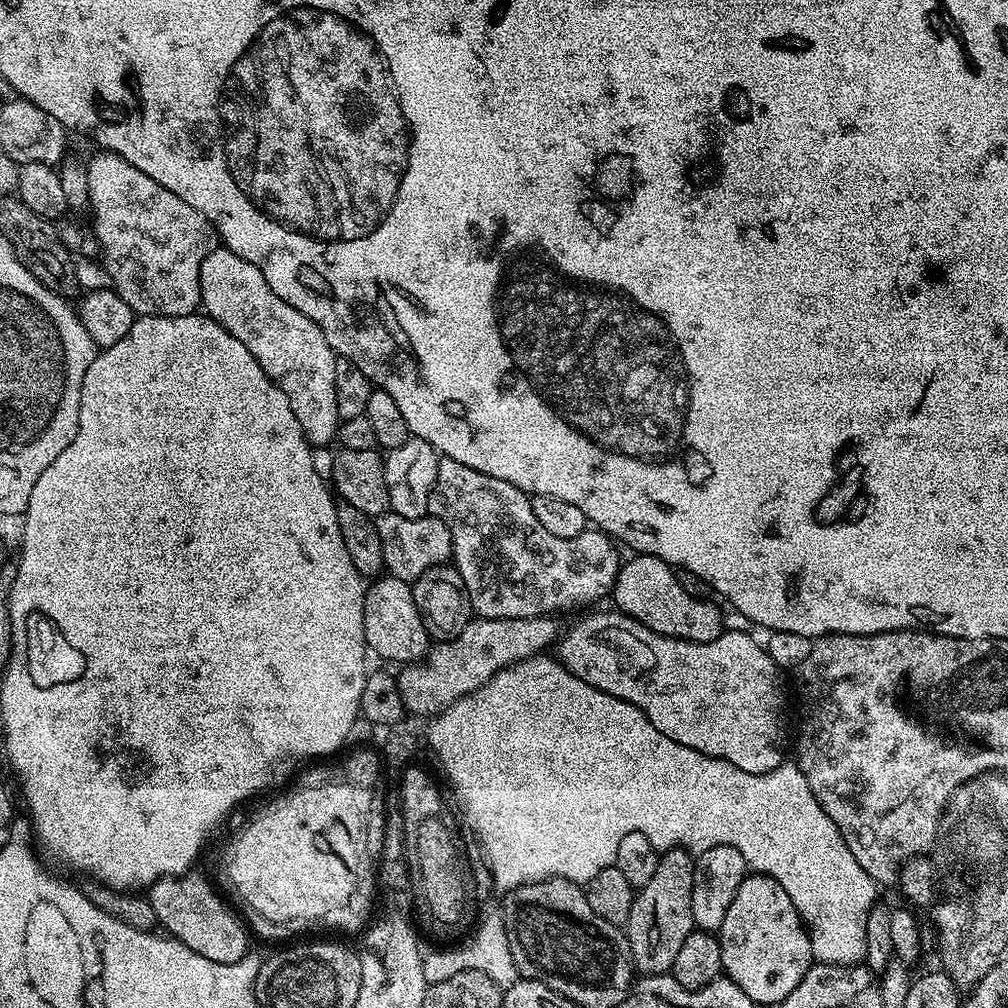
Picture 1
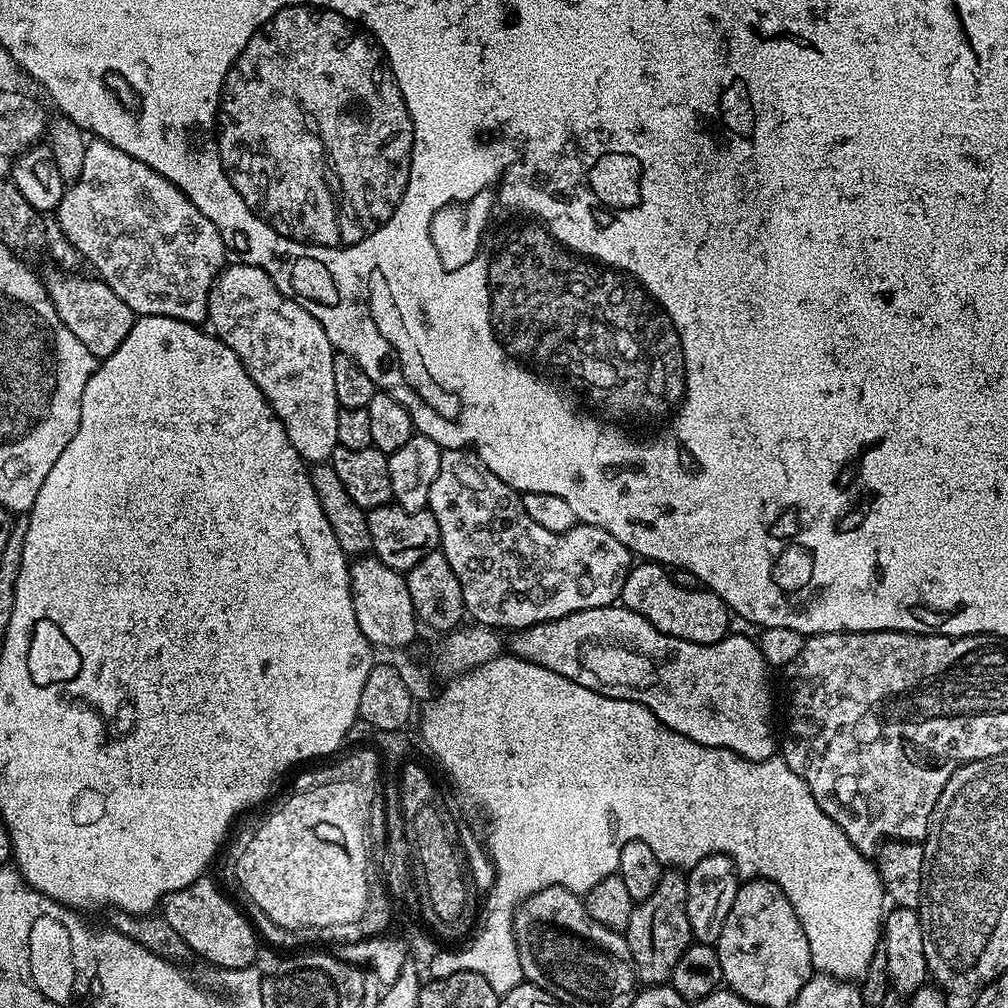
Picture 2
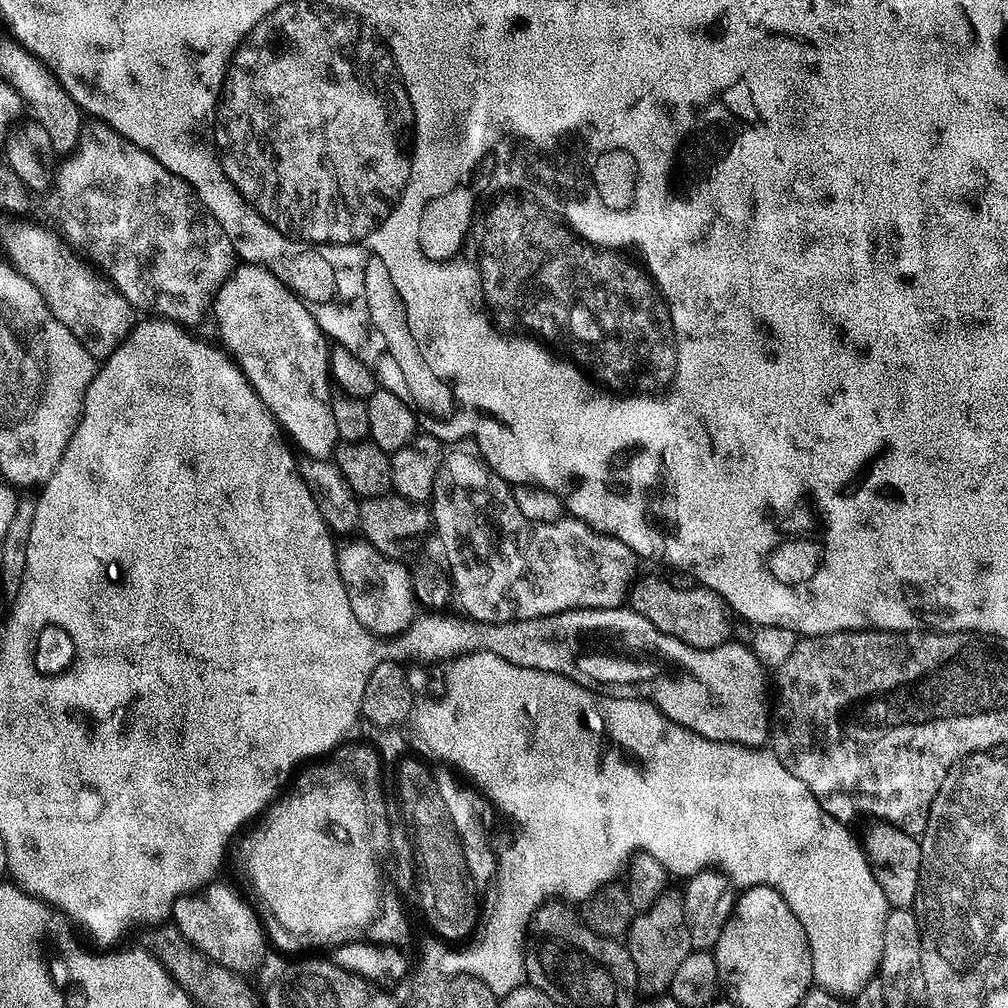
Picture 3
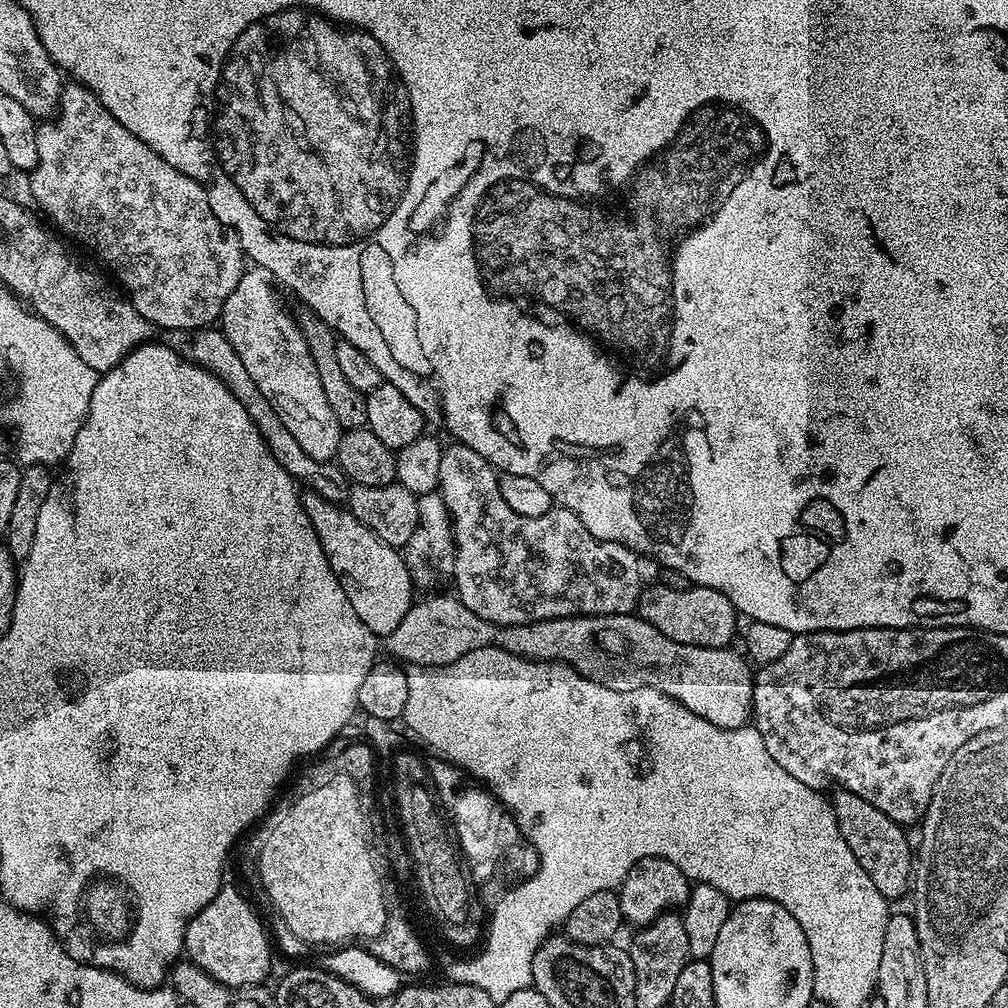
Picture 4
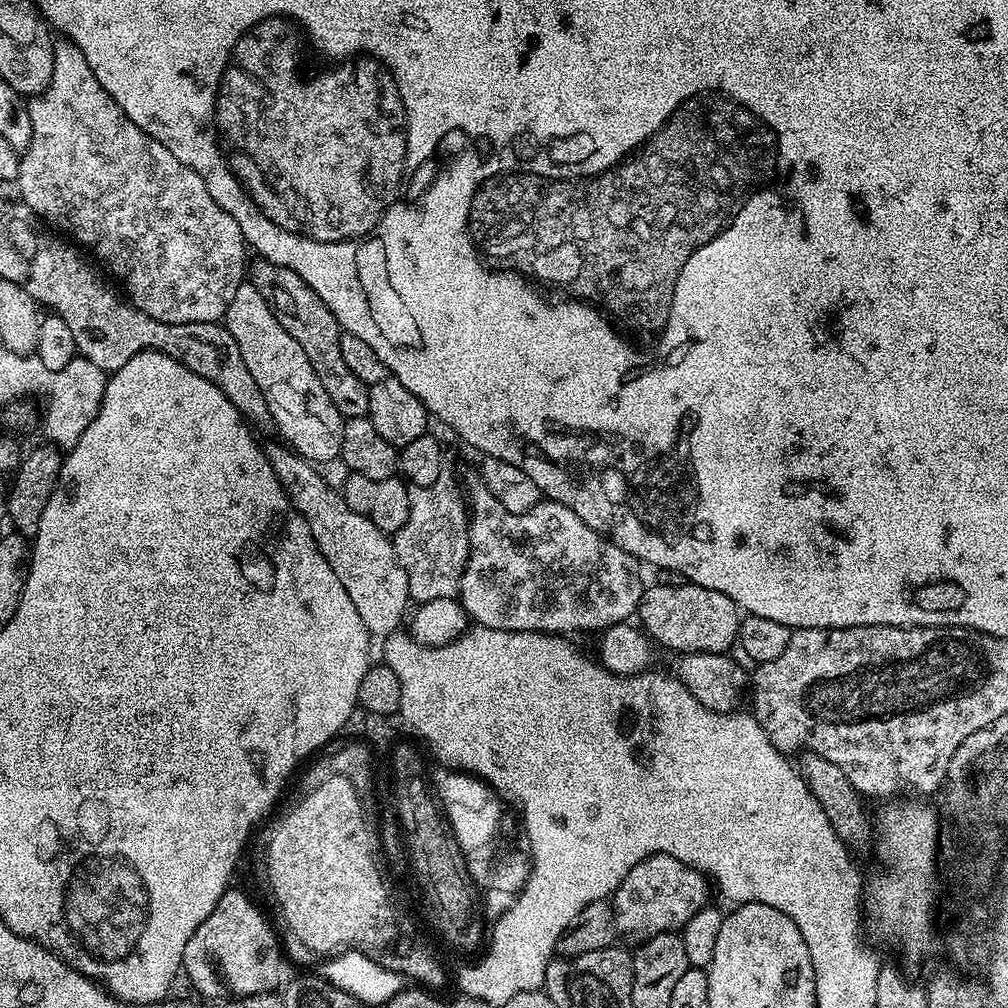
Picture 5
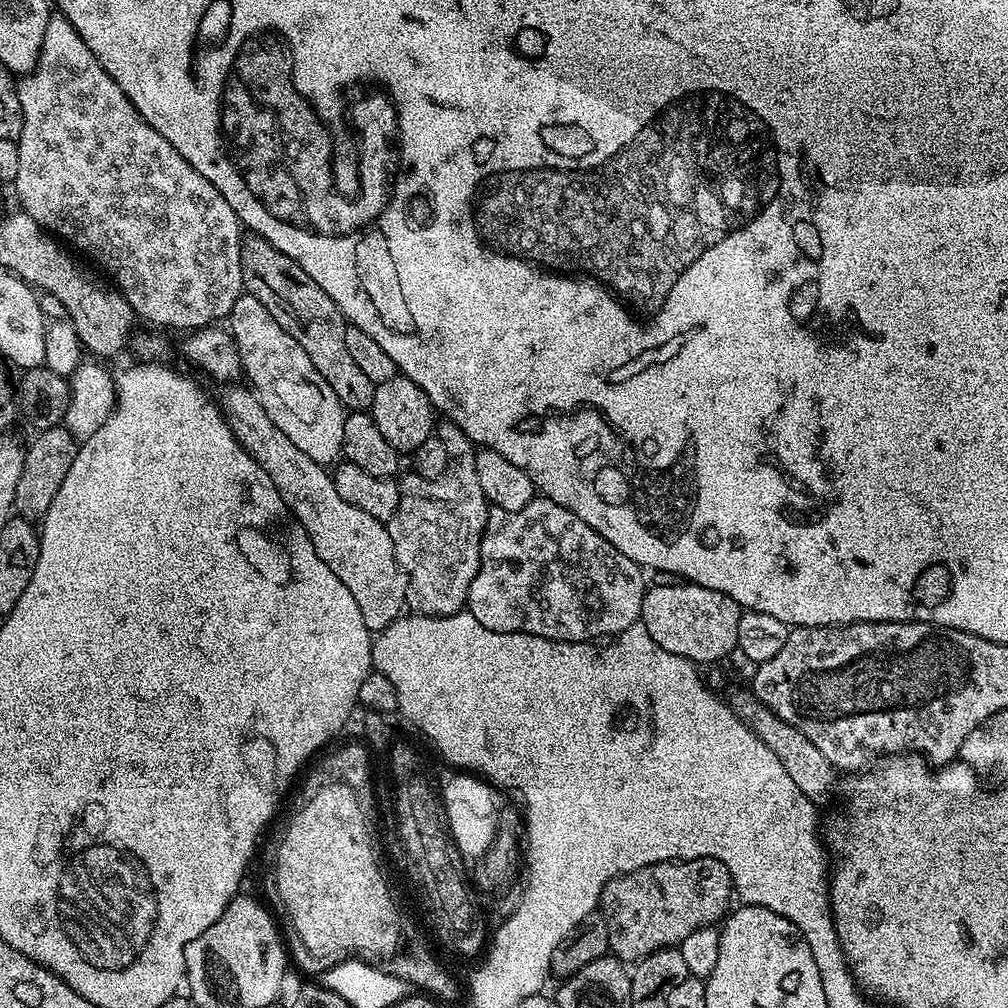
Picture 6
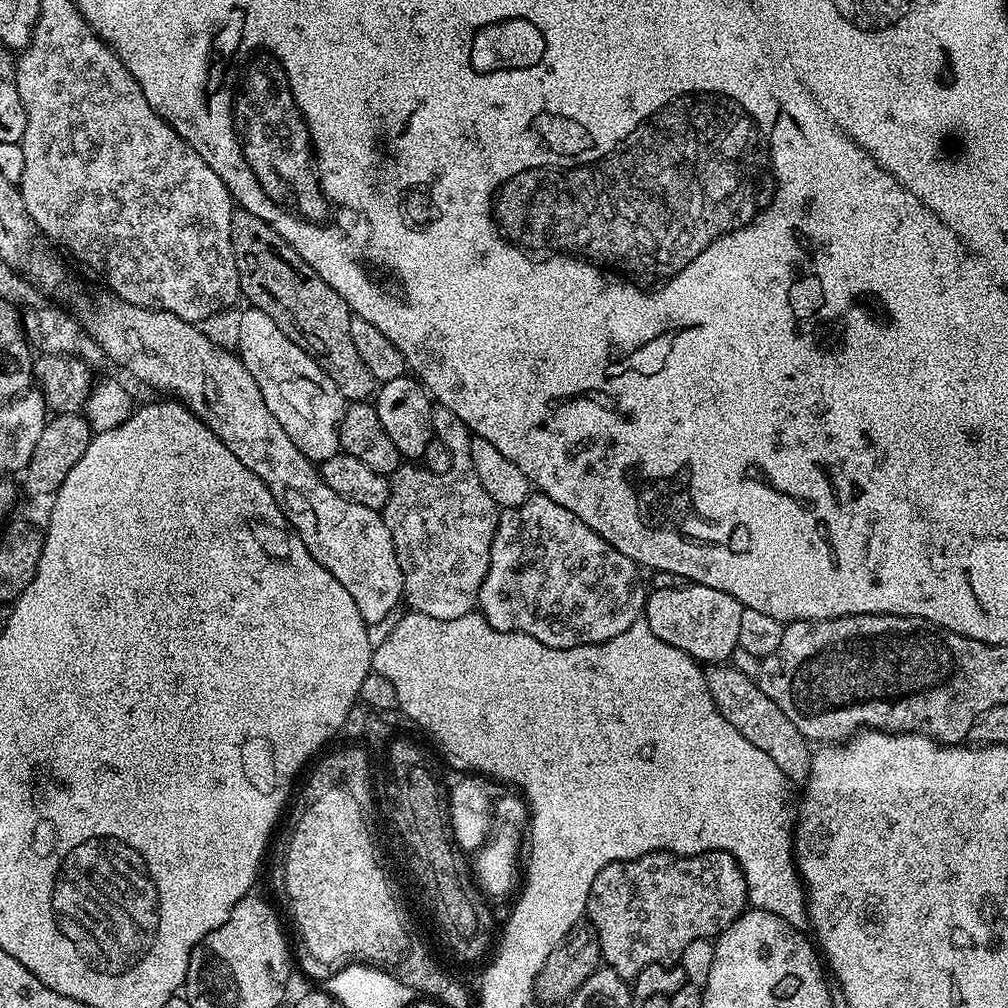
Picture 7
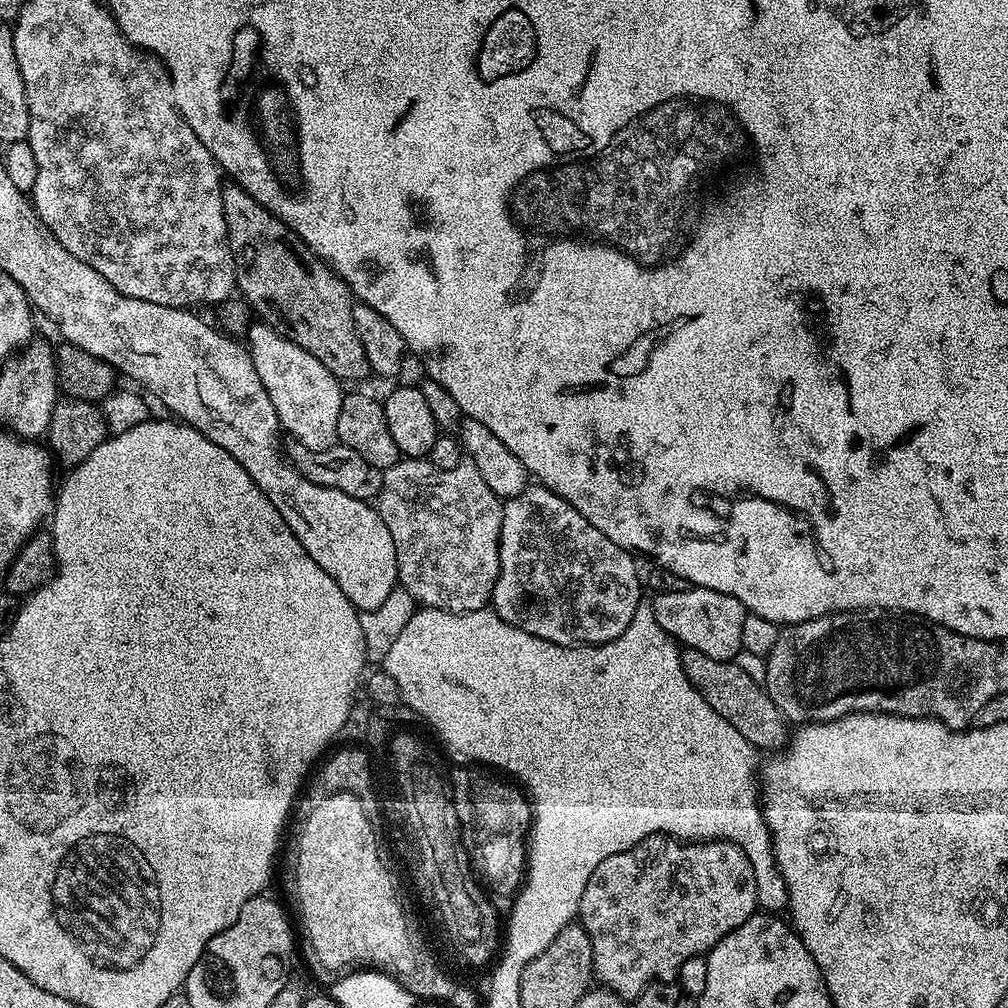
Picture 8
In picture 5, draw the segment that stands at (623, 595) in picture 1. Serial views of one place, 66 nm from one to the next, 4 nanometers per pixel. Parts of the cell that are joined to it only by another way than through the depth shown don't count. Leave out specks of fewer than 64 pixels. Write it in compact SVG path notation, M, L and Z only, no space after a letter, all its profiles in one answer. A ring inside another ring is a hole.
M689 582L686 586L662 586L653 583L645 587L638 609L638 624L648 633L657 645L669 648L675 654L690 652L722 652L727 653L740 635L742 613L736 603L726 594L718 594L718 590L706 590L706 586L698 586Z

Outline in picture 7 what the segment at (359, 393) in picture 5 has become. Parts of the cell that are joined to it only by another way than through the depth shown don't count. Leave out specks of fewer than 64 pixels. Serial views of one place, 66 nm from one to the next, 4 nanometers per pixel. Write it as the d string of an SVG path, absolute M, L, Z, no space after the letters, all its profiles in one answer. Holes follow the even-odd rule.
M243 210L233 211L230 234L243 299L245 301L248 299L247 303L251 307L266 310L266 314L270 314L270 318L278 322L278 330L282 330L282 334L286 334L290 342L306 350L306 354L310 354L310 358L318 362L318 366L330 378L330 382L338 386L345 401L367 401L375 393L378 381L370 374L366 362L362 362L358 349L354 347L354 342L350 339L350 318L354 313L346 301L340 297L338 290L322 282L322 278L318 278L315 270L300 257L298 250L294 250L294 246L287 244L282 234L278 234L278 230L262 222L262 218L254 218L254 214Z

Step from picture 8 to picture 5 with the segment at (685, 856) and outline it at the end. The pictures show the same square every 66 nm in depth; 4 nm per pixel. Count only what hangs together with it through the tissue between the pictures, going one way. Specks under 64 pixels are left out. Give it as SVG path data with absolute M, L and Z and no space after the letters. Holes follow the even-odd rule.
M656 854L654 856L648 856L642 862L638 862L638 866L634 866L626 874L626 878L622 878L622 882L616 888L615 892L610 897L610 903L614 910L614 922L616 923L616 931L621 937L629 936L630 939L636 940L635 942L643 942L654 938L658 934L663 932L676 932L683 929L686 922L690 922L690 918L694 918L694 914L698 914L698 910L709 907L710 900L708 900L708 884L710 888L709 877L700 872L697 868L690 868L688 865L678 862L678 858L670 858L666 854Z

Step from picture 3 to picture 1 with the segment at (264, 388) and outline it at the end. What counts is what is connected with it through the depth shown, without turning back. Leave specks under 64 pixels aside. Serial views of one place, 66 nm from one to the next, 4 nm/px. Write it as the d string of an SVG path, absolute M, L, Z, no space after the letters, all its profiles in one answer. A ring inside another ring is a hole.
M223 246L213 248L200 267L200 302L203 311L232 334L262 366L282 394L290 400L290 410L298 418L304 436L312 446L337 439L342 423L334 398L334 366L337 355L326 342L322 330L306 314L294 310L262 278L262 270Z

